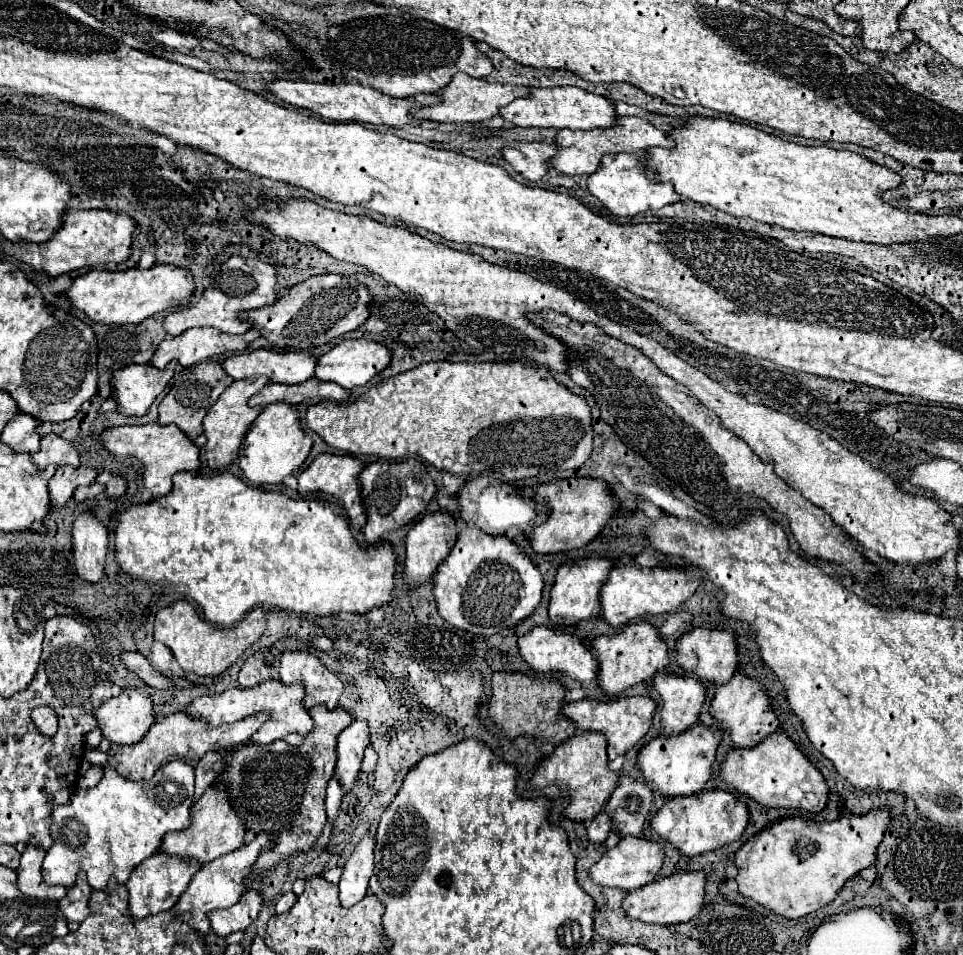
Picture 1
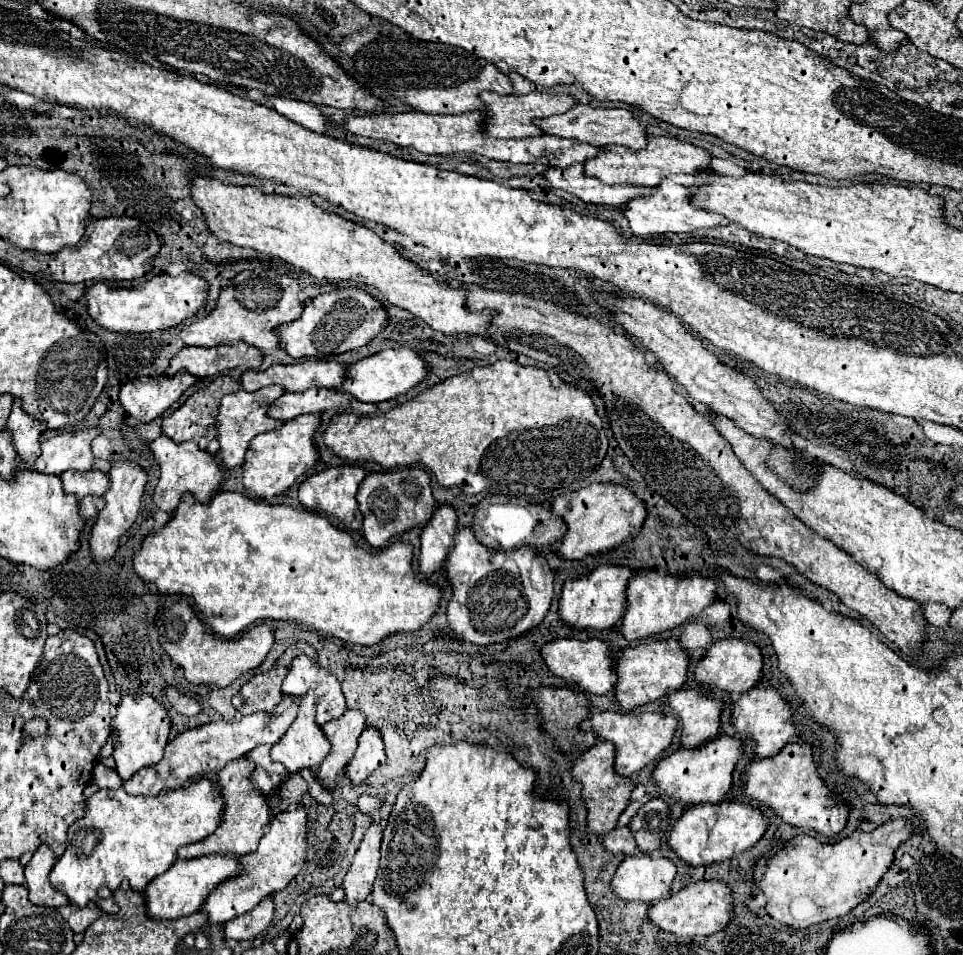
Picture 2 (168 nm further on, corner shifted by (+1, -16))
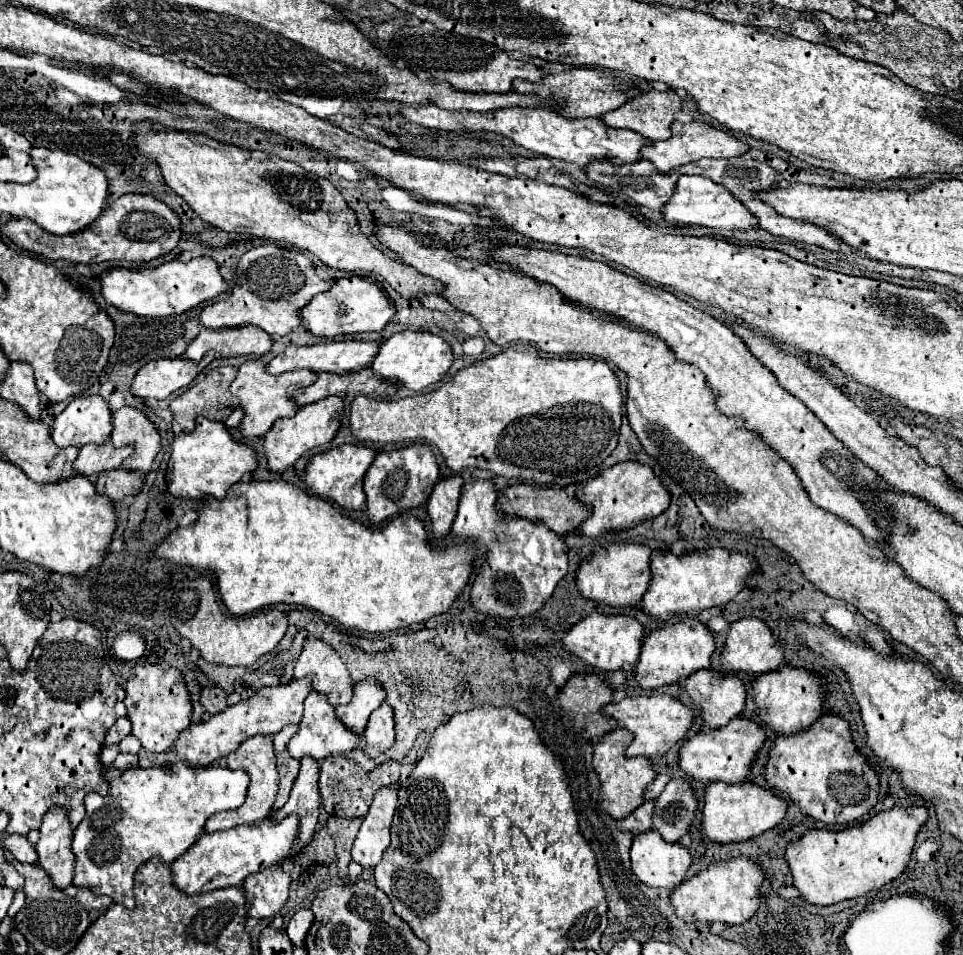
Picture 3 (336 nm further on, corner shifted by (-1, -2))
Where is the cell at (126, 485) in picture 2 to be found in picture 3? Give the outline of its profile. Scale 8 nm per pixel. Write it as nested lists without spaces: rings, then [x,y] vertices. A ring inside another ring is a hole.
[[[122,406],[114,414],[114,430],[112,444],[126,446],[132,444],[134,452],[124,460],[124,468],[148,472],[156,454],[160,452],[160,432],[154,422],[146,418],[146,414],[134,406]]]

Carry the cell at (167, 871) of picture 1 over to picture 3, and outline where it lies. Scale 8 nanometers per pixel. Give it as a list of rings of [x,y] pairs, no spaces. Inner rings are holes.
[[[292,814],[280,822],[266,818],[264,822],[254,822],[250,826],[236,826],[230,830],[202,834],[192,850],[188,850],[180,860],[174,860],[170,864],[174,884],[186,894],[202,894],[226,886],[240,886],[246,876],[280,864],[284,858],[292,856],[298,824],[300,818]]]

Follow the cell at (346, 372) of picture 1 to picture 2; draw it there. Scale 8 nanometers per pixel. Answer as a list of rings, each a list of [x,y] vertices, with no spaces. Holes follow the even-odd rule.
[[[394,348],[394,350],[382,350],[378,354],[372,354],[368,358],[362,358],[346,368],[344,382],[338,392],[346,392],[354,396],[360,402],[382,402],[382,400],[392,400],[398,398],[400,394],[406,394],[410,388],[414,388],[426,374],[426,364],[424,360],[412,352],[410,348]]]

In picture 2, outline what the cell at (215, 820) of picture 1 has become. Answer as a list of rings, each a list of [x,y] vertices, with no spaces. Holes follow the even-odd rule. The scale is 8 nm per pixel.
[[[232,760],[226,768],[222,768],[222,772],[218,774],[218,784],[220,784],[220,798],[224,802],[222,808],[222,820],[218,824],[218,828],[206,836],[204,840],[184,846],[178,850],[178,858],[200,858],[200,856],[208,856],[208,854],[234,854],[234,856],[244,856],[256,850],[258,840],[264,832],[264,826],[270,822],[270,810],[266,806],[266,800],[262,796],[260,790],[256,790],[250,784],[250,772],[252,772],[252,764],[248,760]]]

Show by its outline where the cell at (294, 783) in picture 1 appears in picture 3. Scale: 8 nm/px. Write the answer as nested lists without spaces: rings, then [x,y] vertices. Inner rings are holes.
[[[364,678],[354,684],[350,704],[338,706],[336,716],[356,734],[362,734],[370,714],[384,702],[384,688],[376,678]]]

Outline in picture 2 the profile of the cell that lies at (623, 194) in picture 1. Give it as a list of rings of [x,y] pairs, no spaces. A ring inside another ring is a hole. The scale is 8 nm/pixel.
[[[662,180],[662,184],[658,184],[654,188],[654,194],[650,196],[638,196],[634,200],[630,200],[626,204],[626,208],[622,210],[622,214],[626,216],[632,234],[640,234],[640,236],[650,236],[650,234],[664,234],[664,232],[694,232],[700,228],[712,228],[718,224],[728,224],[728,220],[720,214],[714,212],[704,212],[698,208],[690,206],[690,190],[686,186],[674,184],[670,180]]]

